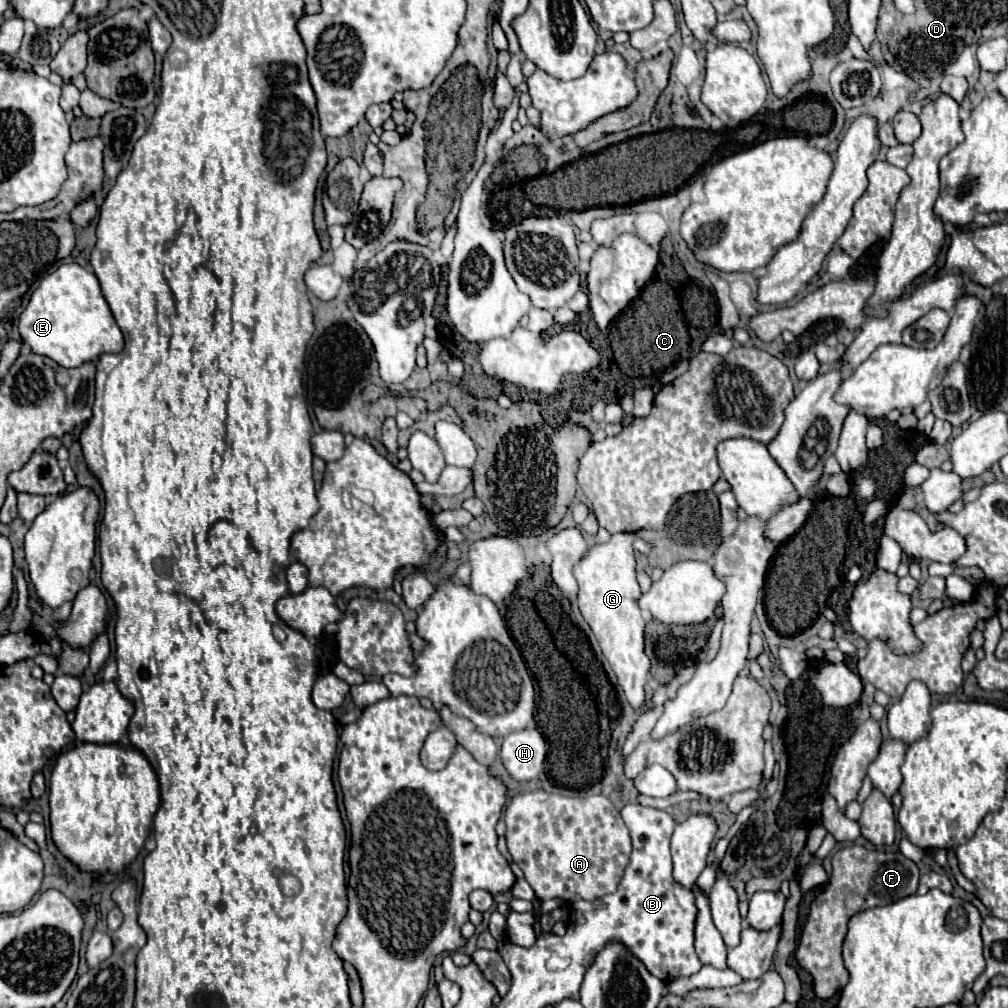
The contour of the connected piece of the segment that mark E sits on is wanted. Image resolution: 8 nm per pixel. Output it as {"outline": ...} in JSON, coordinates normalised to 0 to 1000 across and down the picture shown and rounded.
{"outline":[[[75,261],[60,263],[52,273],[48,273],[38,283],[38,287],[30,295],[30,301],[26,303],[26,307],[20,313],[18,328],[20,328],[22,340],[26,340],[32,346],[32,350],[50,354],[52,358],[56,358],[62,364],[79,364],[81,360],[95,358],[101,350],[117,350],[123,344],[121,330],[113,318],[113,313],[111,313],[101,289],[99,289],[99,281],[97,281],[95,273]]]}

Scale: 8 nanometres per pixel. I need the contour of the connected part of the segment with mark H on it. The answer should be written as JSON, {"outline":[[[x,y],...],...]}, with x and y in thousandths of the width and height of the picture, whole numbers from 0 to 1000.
{"outline":[[[534,721],[506,727],[496,743],[498,757],[512,775],[526,775],[534,771],[542,759],[542,747],[542,733]]]}

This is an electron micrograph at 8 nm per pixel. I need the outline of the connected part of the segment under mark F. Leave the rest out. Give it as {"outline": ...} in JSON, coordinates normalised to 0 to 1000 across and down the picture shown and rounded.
{"outline":[[[841,838],[825,850],[825,870],[821,880],[808,892],[800,920],[790,941],[790,953],[808,969],[808,985],[813,991],[827,989],[839,975],[841,963],[835,955],[835,934],[839,930],[839,918],[851,904],[883,898],[891,892],[907,888],[911,882],[913,864],[907,854],[893,844],[859,842],[857,838]]]}

